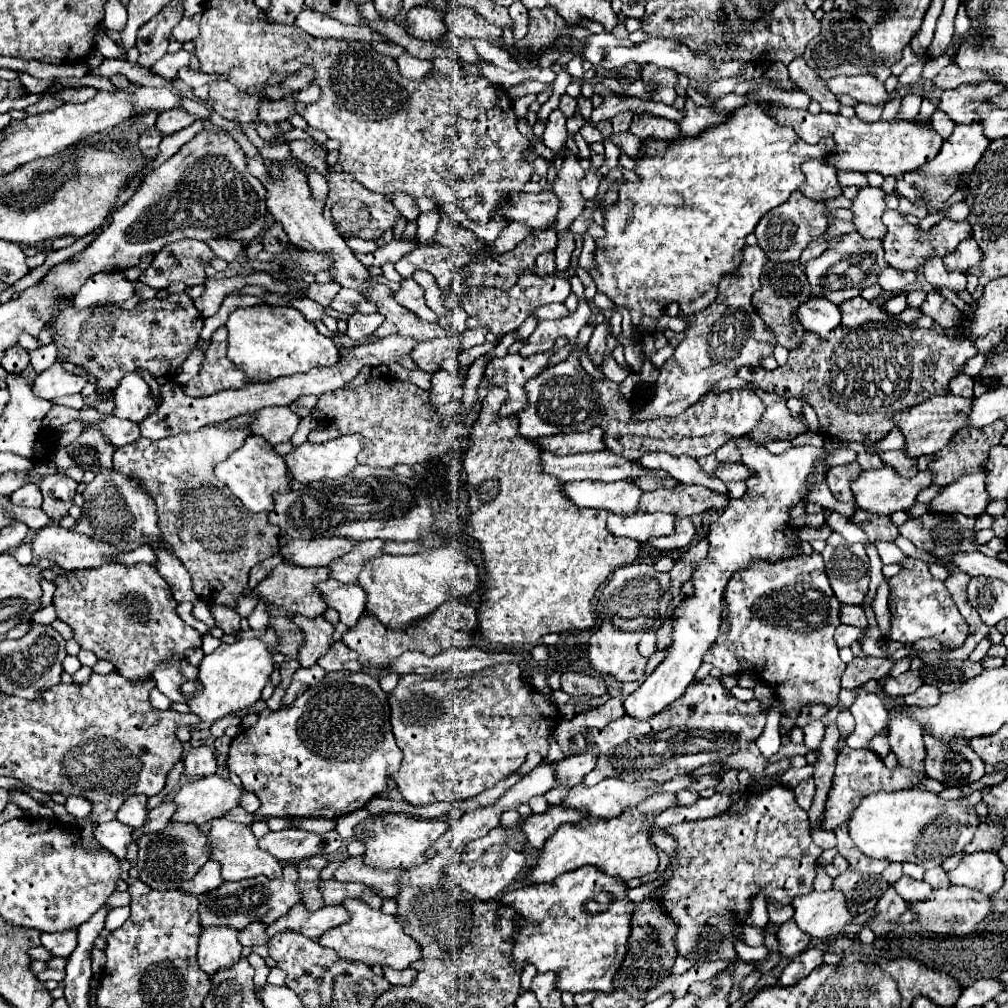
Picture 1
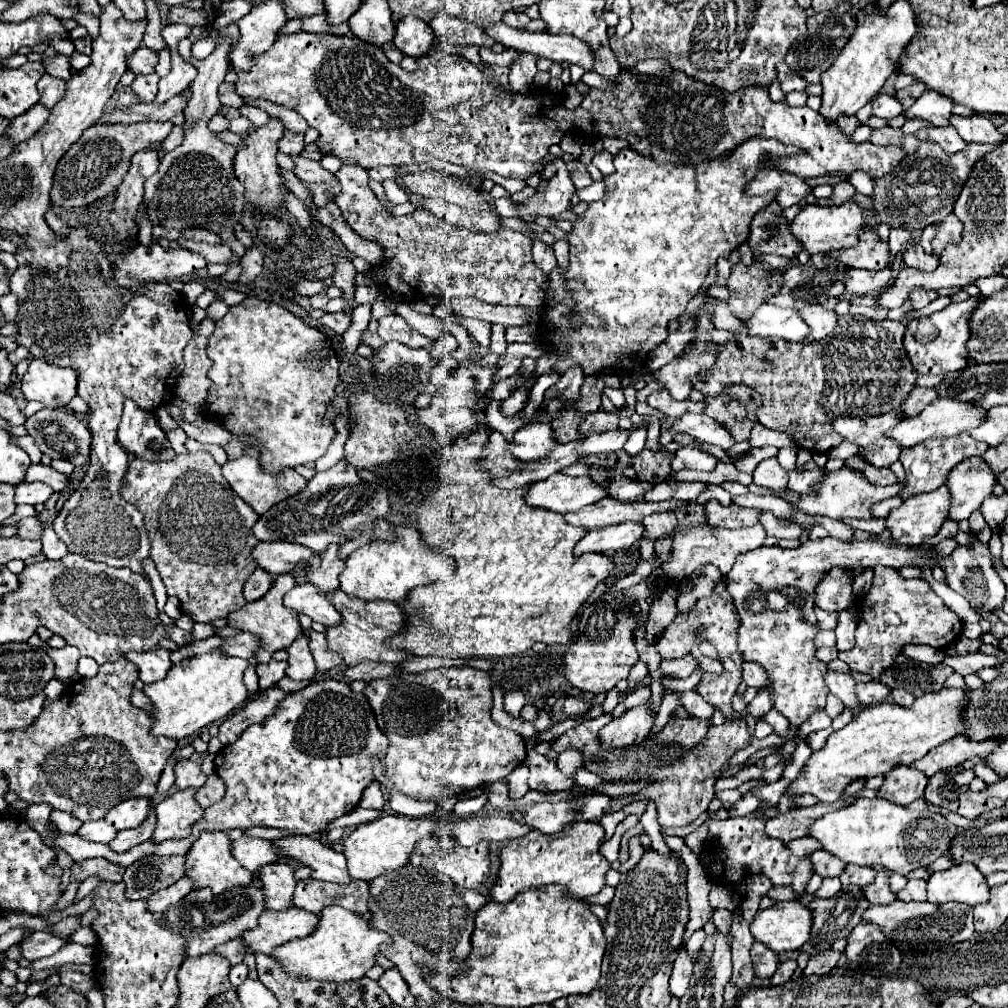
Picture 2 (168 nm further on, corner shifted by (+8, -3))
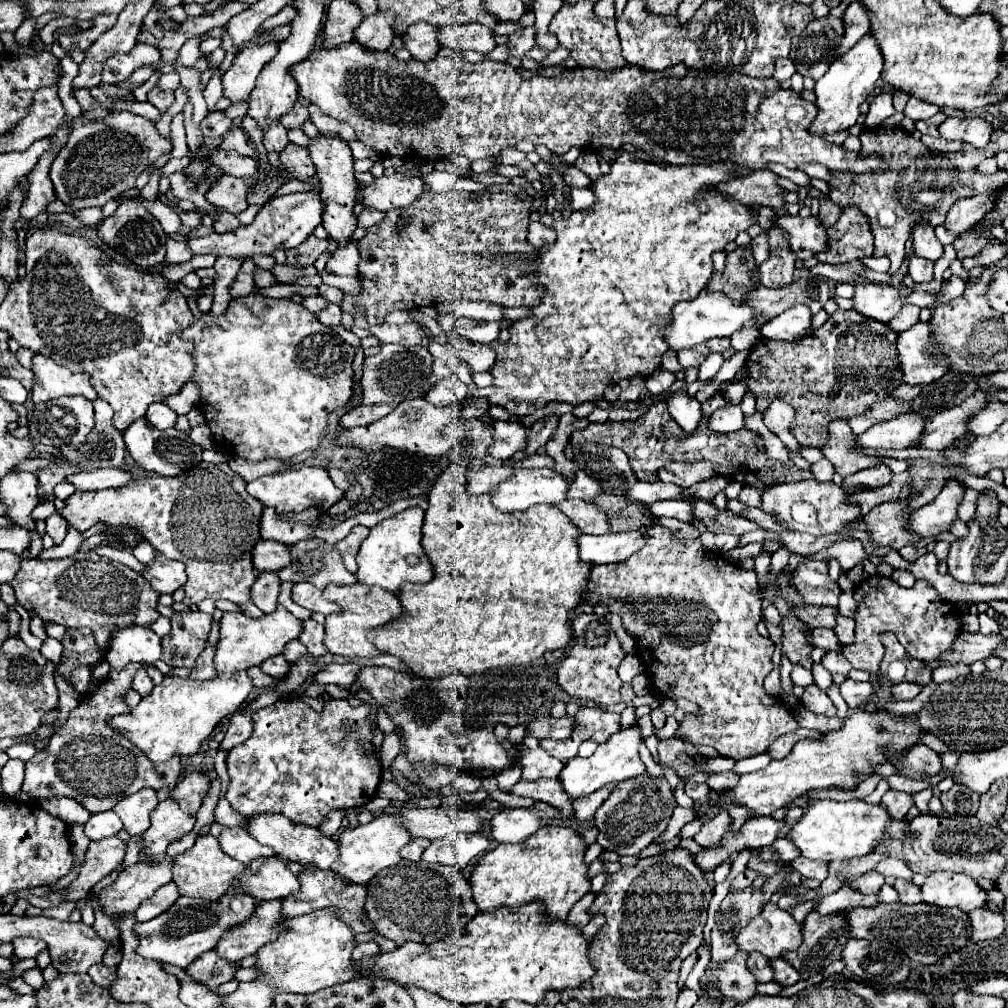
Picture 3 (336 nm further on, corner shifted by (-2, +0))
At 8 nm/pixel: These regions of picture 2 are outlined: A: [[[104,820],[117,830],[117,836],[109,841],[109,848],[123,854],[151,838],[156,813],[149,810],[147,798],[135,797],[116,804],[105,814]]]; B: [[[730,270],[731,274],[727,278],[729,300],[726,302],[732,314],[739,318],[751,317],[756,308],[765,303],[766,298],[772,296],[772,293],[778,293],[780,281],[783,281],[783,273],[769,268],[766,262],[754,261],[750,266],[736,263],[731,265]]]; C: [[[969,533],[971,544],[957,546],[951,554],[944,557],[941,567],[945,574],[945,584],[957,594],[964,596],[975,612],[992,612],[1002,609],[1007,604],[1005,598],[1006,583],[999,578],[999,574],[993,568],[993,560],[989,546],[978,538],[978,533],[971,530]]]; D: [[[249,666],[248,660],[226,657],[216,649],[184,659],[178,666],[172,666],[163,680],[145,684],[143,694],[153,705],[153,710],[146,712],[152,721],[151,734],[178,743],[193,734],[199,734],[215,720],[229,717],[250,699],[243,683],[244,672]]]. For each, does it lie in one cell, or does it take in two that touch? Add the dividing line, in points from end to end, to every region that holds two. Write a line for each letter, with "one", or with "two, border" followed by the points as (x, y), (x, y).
A: two, border (151, 812), (136, 827), (119, 829), (117, 831)
B: one
C: one
D: one

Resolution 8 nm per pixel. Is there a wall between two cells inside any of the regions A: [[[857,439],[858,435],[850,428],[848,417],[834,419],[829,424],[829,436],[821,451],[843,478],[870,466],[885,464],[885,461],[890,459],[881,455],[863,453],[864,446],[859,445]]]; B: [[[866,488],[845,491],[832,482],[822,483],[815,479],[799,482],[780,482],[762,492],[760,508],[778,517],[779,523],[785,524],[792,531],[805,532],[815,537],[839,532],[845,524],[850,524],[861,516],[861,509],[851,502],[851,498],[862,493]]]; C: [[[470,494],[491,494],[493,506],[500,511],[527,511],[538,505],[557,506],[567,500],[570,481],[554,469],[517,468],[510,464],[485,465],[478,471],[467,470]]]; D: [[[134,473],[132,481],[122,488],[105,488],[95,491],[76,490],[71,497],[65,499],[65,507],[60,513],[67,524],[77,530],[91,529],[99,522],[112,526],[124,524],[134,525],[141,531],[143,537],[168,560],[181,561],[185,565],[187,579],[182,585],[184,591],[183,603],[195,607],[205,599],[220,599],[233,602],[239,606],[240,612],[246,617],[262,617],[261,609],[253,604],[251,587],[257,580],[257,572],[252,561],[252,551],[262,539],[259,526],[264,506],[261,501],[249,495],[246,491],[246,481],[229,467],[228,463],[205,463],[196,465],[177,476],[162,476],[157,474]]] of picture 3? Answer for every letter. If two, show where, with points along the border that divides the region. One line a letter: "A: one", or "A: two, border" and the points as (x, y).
A: one
B: one
C: two, border (516, 469), (506, 479), (501, 481), (491, 493)
D: one

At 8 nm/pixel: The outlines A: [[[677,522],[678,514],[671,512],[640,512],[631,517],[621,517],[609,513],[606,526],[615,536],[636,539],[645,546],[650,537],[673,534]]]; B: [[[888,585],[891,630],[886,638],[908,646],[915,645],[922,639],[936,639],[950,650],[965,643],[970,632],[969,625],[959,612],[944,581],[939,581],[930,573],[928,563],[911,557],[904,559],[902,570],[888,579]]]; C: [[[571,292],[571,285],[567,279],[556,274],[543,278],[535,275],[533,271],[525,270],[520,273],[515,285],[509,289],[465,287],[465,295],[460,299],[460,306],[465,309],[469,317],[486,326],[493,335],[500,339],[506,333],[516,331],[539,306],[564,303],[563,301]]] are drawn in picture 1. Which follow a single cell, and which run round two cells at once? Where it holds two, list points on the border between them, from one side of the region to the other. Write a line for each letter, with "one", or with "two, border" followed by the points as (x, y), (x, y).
A: one
B: one
C: one

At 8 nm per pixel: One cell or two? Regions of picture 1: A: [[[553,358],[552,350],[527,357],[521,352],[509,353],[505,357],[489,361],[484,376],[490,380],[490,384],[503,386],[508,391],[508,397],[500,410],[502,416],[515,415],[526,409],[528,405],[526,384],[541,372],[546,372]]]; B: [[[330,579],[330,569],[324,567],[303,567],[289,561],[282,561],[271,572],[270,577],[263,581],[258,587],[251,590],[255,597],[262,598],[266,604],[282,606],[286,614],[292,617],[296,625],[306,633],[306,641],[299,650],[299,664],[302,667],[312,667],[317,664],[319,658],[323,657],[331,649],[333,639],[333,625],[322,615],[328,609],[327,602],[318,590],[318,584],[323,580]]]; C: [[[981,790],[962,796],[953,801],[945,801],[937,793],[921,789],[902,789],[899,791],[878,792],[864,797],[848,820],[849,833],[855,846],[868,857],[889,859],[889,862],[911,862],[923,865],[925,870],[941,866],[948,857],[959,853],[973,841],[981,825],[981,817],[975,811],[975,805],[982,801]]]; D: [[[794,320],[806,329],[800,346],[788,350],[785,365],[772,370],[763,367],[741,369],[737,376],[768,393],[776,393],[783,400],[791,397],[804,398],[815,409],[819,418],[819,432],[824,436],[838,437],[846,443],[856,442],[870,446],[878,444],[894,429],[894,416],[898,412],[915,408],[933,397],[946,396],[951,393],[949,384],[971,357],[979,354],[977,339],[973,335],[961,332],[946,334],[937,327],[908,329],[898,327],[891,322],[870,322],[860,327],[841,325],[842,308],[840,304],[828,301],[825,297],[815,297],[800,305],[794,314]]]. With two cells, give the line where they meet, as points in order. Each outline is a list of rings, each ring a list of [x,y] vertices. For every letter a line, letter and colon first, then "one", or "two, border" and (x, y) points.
A: one
B: two, border (321, 614), (310, 617), (298, 613), (291, 616)
C: one
D: two, border (840, 325), (835, 326), (826, 337), (814, 331), (806, 332)

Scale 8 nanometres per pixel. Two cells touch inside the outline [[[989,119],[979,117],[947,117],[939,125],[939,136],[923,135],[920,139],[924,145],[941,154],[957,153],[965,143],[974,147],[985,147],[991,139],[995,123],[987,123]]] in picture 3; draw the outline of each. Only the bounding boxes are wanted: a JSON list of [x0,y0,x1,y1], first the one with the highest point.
[[939,117,995,147],[920,135,965,154]]

